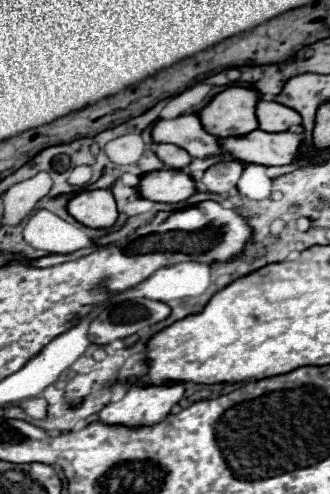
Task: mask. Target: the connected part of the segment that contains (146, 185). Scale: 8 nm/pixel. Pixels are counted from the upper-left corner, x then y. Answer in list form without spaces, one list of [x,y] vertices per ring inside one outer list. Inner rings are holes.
[[[155,170],[141,178],[139,194],[153,202],[185,202],[197,192],[195,180],[181,170]]]

